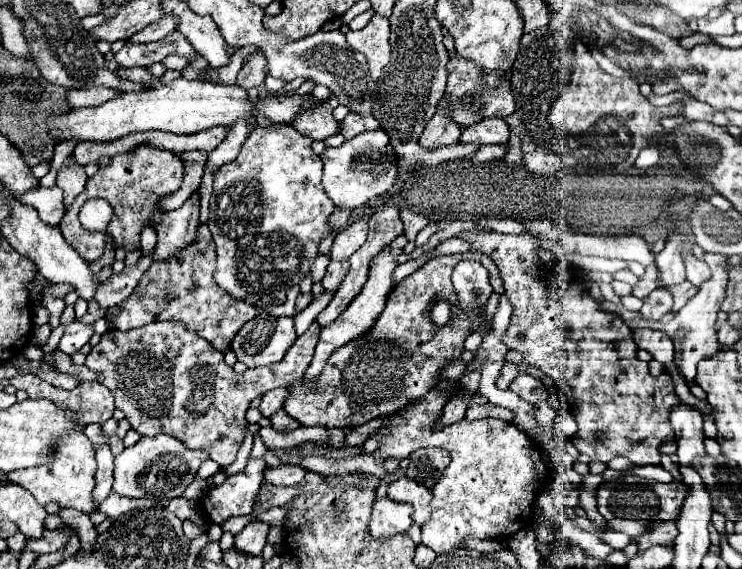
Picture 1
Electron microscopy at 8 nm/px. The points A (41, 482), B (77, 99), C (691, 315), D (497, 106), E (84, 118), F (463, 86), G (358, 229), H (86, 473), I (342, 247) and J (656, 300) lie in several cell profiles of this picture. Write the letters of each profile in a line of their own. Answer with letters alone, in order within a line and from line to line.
A H
B
C
D F
E
G I
J

